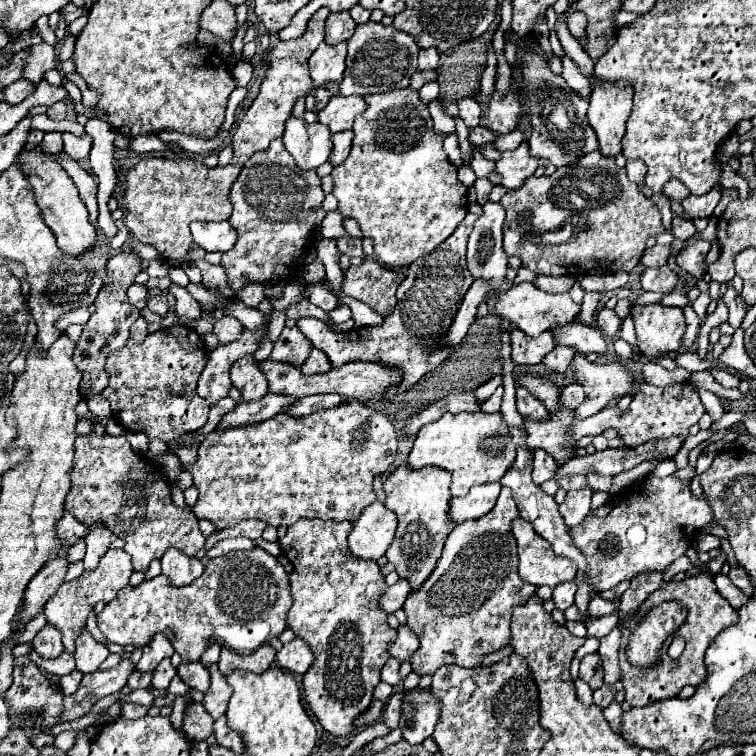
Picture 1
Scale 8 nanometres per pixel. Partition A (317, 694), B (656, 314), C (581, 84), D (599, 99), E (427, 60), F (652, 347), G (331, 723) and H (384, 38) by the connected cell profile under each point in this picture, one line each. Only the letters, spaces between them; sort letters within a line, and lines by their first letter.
A G
B F
C
D
E
H

